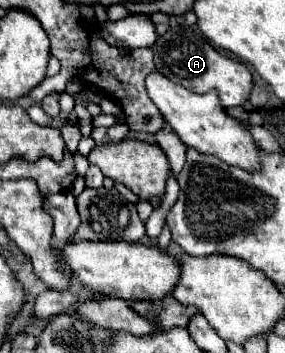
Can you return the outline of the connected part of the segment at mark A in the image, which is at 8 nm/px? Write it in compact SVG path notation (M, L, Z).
M175 26L167 34L159 36L159 40L153 44L151 50L155 52L157 70L165 78L173 80L175 84L181 84L183 88L199 92L199 94L217 90L221 104L225 108L243 106L249 100L249 94L253 88L253 76L251 76L249 68L245 64L235 62L229 56L223 56L221 52L217 52L199 30L189 28L189 26Z

